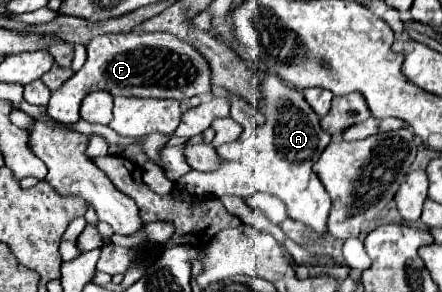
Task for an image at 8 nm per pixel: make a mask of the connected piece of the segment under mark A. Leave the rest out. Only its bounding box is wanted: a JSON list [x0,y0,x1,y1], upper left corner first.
[171,74,331,236]

